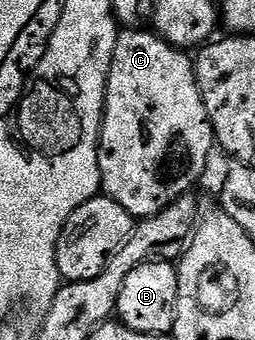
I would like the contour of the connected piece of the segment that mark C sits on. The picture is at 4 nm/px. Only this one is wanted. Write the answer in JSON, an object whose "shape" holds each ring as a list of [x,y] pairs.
{"shape":[[[129,26],[118,31],[115,54],[105,87],[105,113],[101,119],[101,141],[97,144],[101,192],[109,196],[134,218],[154,216],[171,202],[192,193],[201,180],[209,155],[215,152],[213,127],[195,78],[188,51],[168,44],[152,30]]]}

